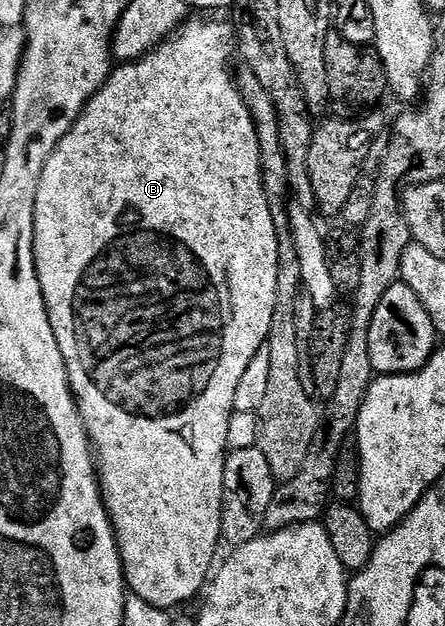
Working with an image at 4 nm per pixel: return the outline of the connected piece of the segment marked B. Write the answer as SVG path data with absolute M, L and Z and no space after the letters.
M192 18L192 19L189 19L189 20L188 20L188 21L187 21L187 22L186 22L186 23L184 23L184 24L183 24L183 25L182 25L182 26L181 26L181 28L180 28L180 30L179 30L179 32L177 32L177 33L176 33L176 35L175 35L175 36L173 36L173 37L171 37L171 38L169 38L169 39L167 39L167 40L165 40L165 41L164 41L164 43L163 43L163 44L160 44L160 45L158 45L158 47L156 47L156 49L155 49L155 50L154 50L154 51L153 51L153 52L149 52L149 53L148 53L148 55L146 55L146 56L142 56L142 57L140 57L140 59L138 59L138 60L133 60L133 61L131 61L131 62L124 62L124 63L121 63L121 64L120 64L120 65L119 65L119 67L117 67L117 68L116 68L116 69L115 69L115 71L113 71L113 73L112 73L112 75L111 75L111 76L109 76L109 77L108 77L108 81L106 81L106 82L105 82L105 83L104 83L104 85L103 85L103 86L101 86L101 87L100 87L100 93L99 93L99 94L97 94L97 95L96 95L96 96L95 96L95 98L94 98L94 99L92 99L92 101L91 101L91 102L90 102L90 103L89 103L89 104L88 104L88 107L87 107L87 108L85 108L85 110L84 110L84 113L82 113L82 115L80 115L80 118L79 118L79 120L78 120L78 122L77 122L77 123L76 123L76 124L75 124L75 125L74 125L74 127L73 127L73 128L71 128L71 129L70 129L70 130L69 130L69 132L68 132L68 134L67 134L67 136L66 136L66 138L64 138L64 139L63 139L63 140L62 140L62 142L60 142L60 143L59 143L59 144L58 144L58 146L57 146L57 147L56 147L56 149L55 149L55 150L54 150L54 154L50 154L50 162L46 162L46 170L42 170L42 182L38 182L38 202L34 202L34 258L35 258L35 259L36 259L36 273L37 273L37 274L38 274L38 282L39 282L39 283L40 283L40 285L41 285L41 286L42 286L42 294L43 294L43 295L44 295L44 301L45 301L45 302L46 302L46 310L47 310L47 311L48 311L48 317L49 317L49 318L50 318L50 326L51 326L51 327L52 327L52 329L53 329L53 330L54 330L54 334L55 334L55 335L56 335L56 341L57 341L57 342L58 342L58 346L59 346L59 347L60 347L60 349L61 349L61 350L62 350L62 358L63 358L63 359L64 359L64 365L65 365L65 366L66 366L66 370L67 370L67 371L68 371L68 381L69 381L69 382L70 382L70 384L71 384L71 386L72 386L72 395L73 395L73 396L75 396L75 398L76 398L76 403L77 403L77 405L78 405L78 407L79 407L79 409L80 409L80 416L81 416L81 417L83 417L83 419L84 419L84 427L85 427L85 428L87 428L87 429L88 429L88 435L89 435L89 437L90 437L90 438L91 438L91 441L92 441L92 442L93 442L93 443L94 443L94 446L95 446L95 449L96 449L96 450L97 450L97 451L98 451L98 472L99 472L99 474L98 474L98 475L99 475L99 477L100 477L100 488L101 488L101 491L102 491L102 495L103 495L103 497L104 497L104 506L105 506L105 508L107 508L107 509L108 509L108 517L110 517L110 519L112 519L112 529L113 529L113 530L114 530L114 531L115 531L115 532L116 532L116 541L117 541L117 542L118 542L118 546L119 546L119 547L120 547L120 557L121 557L121 558L122 558L122 560L123 560L123 562L124 562L124 578L125 578L125 581L126 581L126 584L127 584L127 587L128 587L128 588L129 588L129 589L130 589L130 592L131 592L131 595L133 595L133 596L137 596L137 597L138 597L138 598L142 598L142 599L146 599L146 600L148 600L148 602L149 602L149 603L150 603L150 604L152 604L152 605L154 605L154 606L155 606L155 608L163 608L163 609L165 609L165 610L173 610L173 609L172 609L172 608L176 608L176 607L178 607L178 606L179 606L179 604L184 604L184 603L186 603L186 602L187 602L187 600L192 600L192 599L194 599L194 598L195 598L195 596L196 596L196 595L198 595L198 596L197 596L197 597L199 597L199 596L200 596L200 595L201 595L201 593L203 593L203 592L204 592L204 591L205 591L205 588L206 588L206 585L207 585L207 584L208 584L208 583L209 583L209 580L210 580L210 577L211 577L211 576L212 576L212 575L213 575L213 572L214 572L214 565L215 565L215 564L216 564L216 563L217 563L217 560L216 560L216 551L218 551L218 550L219 550L219 548L222 548L222 524L223 524L223 514L224 514L224 458L225 458L225 456L227 456L227 455L228 455L228 453L229 453L229 451L230 451L230 449L229 449L229 446L228 446L228 431L229 431L229 430L230 430L230 418L231 418L231 417L232 417L232 413L233 413L233 411L234 411L234 409L235 409L235 395L236 395L236 394L238 394L238 384L239 384L239 383L240 383L240 382L242 382L242 374L246 374L246 366L250 366L250 362L254 362L254 358L255 358L255 357L256 357L256 356L257 356L257 354L258 354L258 353L260 353L260 351L261 351L261 350L262 350L262 349L263 349L263 348L264 348L264 347L265 347L265 345L267 345L267 343L268 343L268 335L269 335L269 334L270 334L270 326L271 326L271 325L272 325L272 323L273 323L273 322L274 322L274 314L275 314L275 313L276 313L276 307L277 307L277 306L278 306L278 245L279 245L279 242L280 242L280 237L281 237L281 233L280 233L280 232L279 232L279 231L277 231L277 232L276 232L276 216L275 216L275 214L274 214L274 213L272 213L272 212L275 212L275 211L274 211L274 205L273 205L273 204L271 204L271 202L269 202L269 200L268 200L268 191L267 191L267 190L265 190L265 189L264 189L264 167L263 167L263 166L262 166L262 162L261 162L261 161L260 161L260 138L259 138L259 136L258 136L258 134L257 134L257 133L256 133L256 123L255 123L255 121L253 121L253 120L252 120L252 112L251 112L251 110L250 110L250 109L249 109L249 108L248 108L248 103L247 103L247 102L245 102L245 101L244 101L244 95L243 95L243 93L241 93L241 92L240 92L240 85L239 85L239 83L238 83L238 80L237 80L237 77L236 77L236 76L235 76L235 75L234 75L234 72L231 72L231 68L232 68L232 52L233 52L233 56L234 56L234 49L235 49L235 48L236 48L236 47L237 47L237 44L238 44L238 36L237 36L237 33L236 33L236 32L235 32L235 31L234 31L234 28L233 28L233 25L232 25L232 28L231 28L231 26L230 26L230 25L228 25L228 24L223 24L223 22L222 22L222 21L220 21L220 20L195 20L195 18Z

